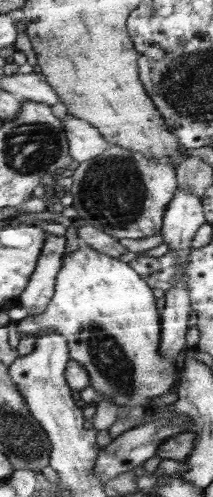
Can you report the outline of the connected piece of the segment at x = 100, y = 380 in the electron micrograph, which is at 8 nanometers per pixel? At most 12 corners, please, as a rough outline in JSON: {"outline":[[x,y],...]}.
{"outline":[[81,241],[45,311],[90,386],[146,409],[176,385],[153,287]]}

